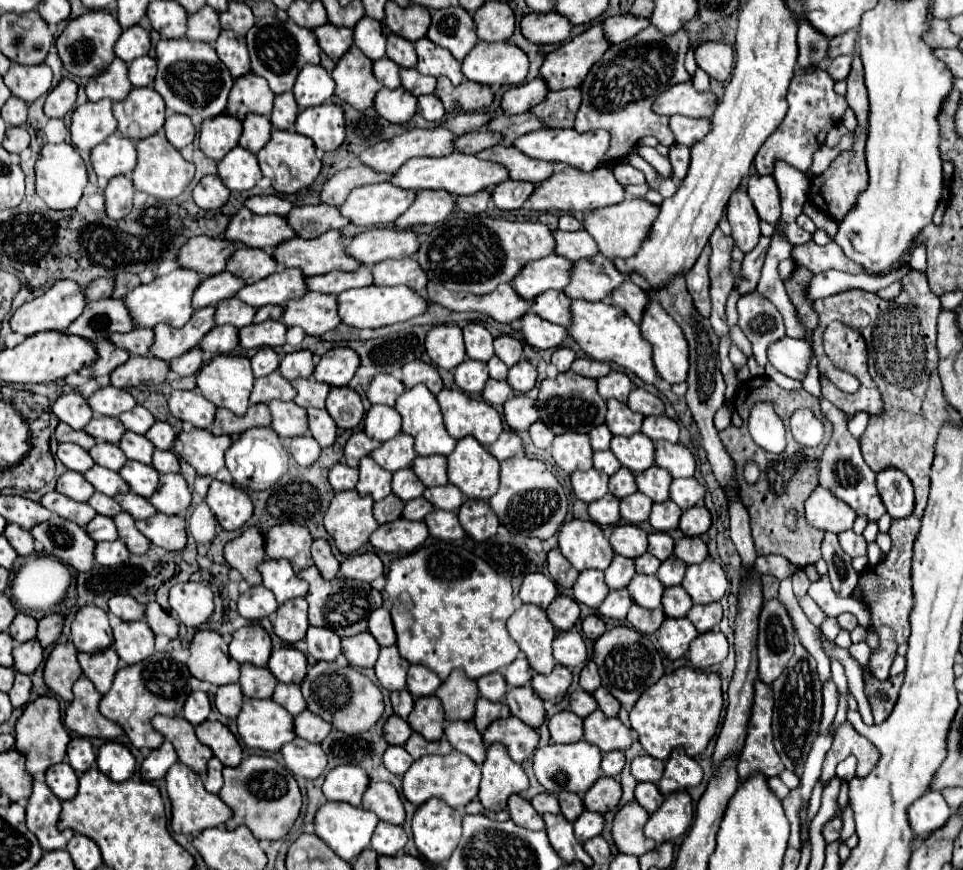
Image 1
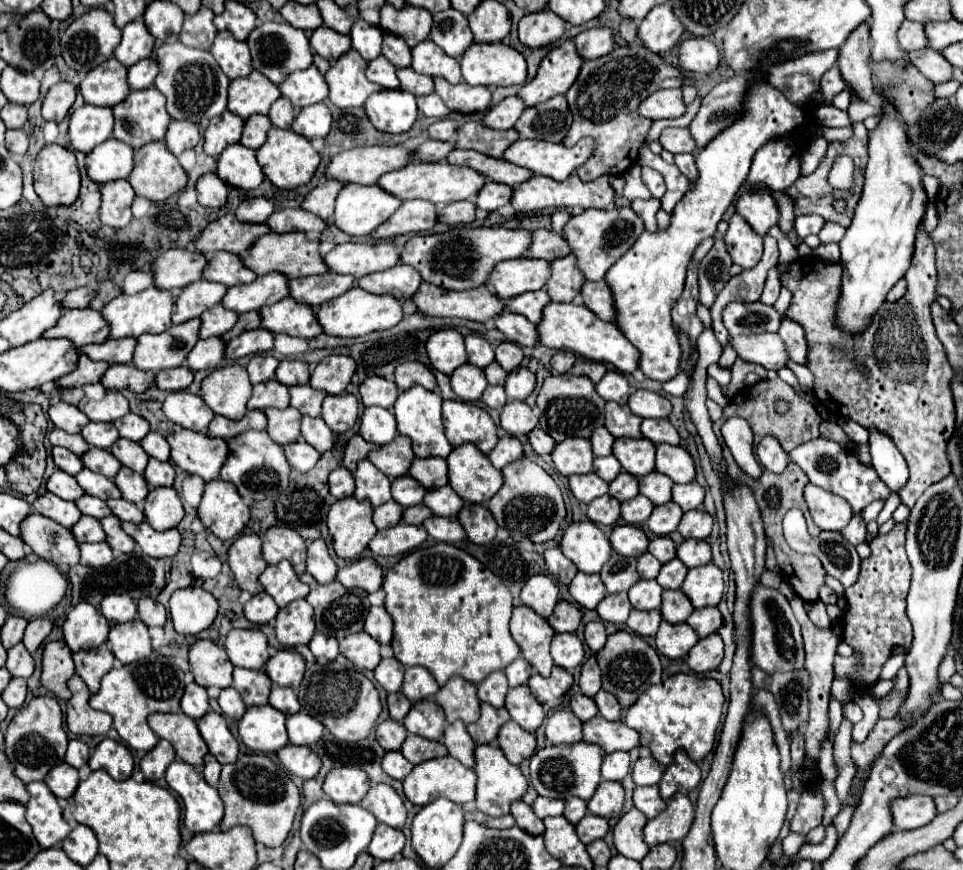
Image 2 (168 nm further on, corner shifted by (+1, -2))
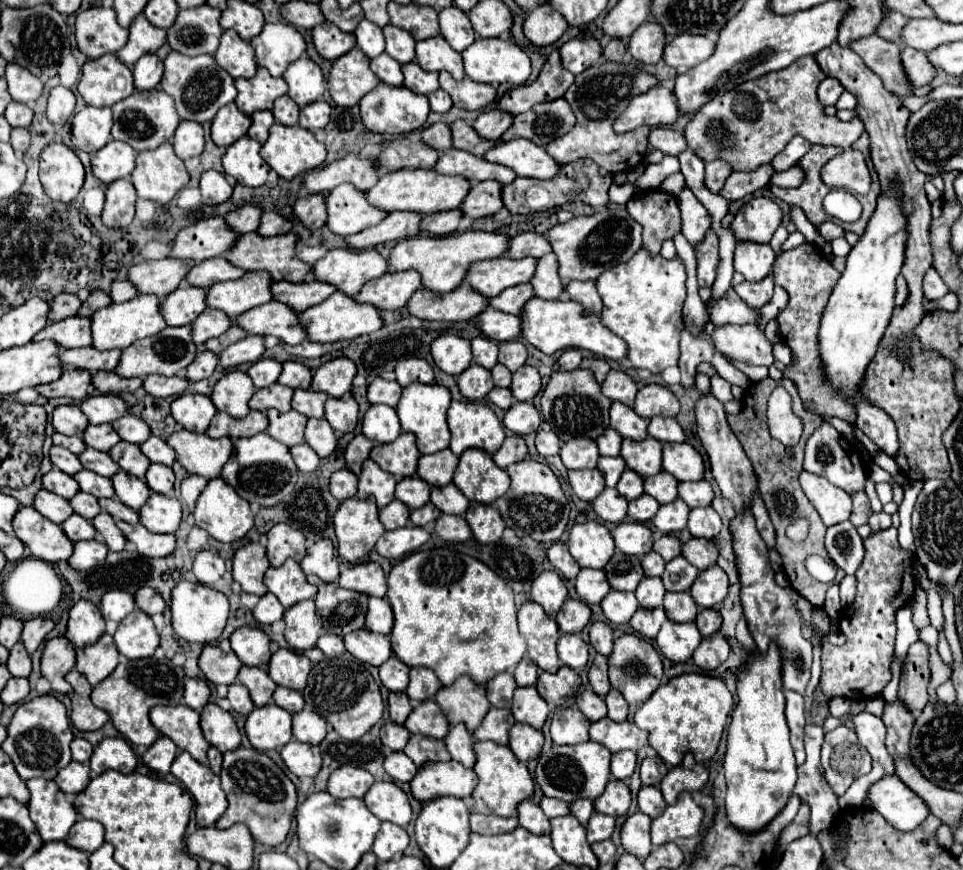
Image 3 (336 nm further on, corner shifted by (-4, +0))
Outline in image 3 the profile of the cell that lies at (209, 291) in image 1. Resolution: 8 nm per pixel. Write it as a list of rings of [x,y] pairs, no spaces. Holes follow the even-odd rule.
[[[183,285],[163,301],[163,317],[167,325],[191,325],[207,307],[207,291]]]

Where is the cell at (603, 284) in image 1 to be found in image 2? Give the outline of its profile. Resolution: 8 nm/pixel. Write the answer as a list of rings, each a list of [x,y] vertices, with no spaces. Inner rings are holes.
[[[566,255],[558,261],[550,263],[550,279],[546,283],[546,291],[552,301],[574,301],[578,297],[580,287],[584,283],[582,273],[576,269],[576,257]]]

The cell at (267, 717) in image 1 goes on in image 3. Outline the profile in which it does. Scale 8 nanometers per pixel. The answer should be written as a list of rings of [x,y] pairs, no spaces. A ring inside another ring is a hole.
[[[275,703],[255,707],[247,717],[245,733],[257,751],[281,749],[293,739],[291,713],[283,711]]]

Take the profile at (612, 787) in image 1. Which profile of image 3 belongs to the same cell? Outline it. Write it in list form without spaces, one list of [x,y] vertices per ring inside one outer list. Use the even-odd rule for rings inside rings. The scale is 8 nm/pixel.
[[[611,779],[601,797],[595,799],[595,811],[603,815],[625,815],[631,805],[631,791],[623,781]]]

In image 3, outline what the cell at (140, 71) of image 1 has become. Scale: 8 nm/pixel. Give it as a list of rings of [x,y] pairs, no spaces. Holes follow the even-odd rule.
[[[143,55],[133,67],[133,75],[137,89],[155,89],[163,77],[163,61],[157,55]]]

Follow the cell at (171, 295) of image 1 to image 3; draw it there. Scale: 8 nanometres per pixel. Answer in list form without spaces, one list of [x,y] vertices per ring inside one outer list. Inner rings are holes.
[[[137,295],[131,301],[125,303],[111,303],[103,309],[99,309],[91,317],[91,329],[93,329],[93,347],[103,349],[127,349],[131,343],[143,337],[157,335],[161,329],[167,327],[163,315],[159,313],[161,301],[155,295]]]

